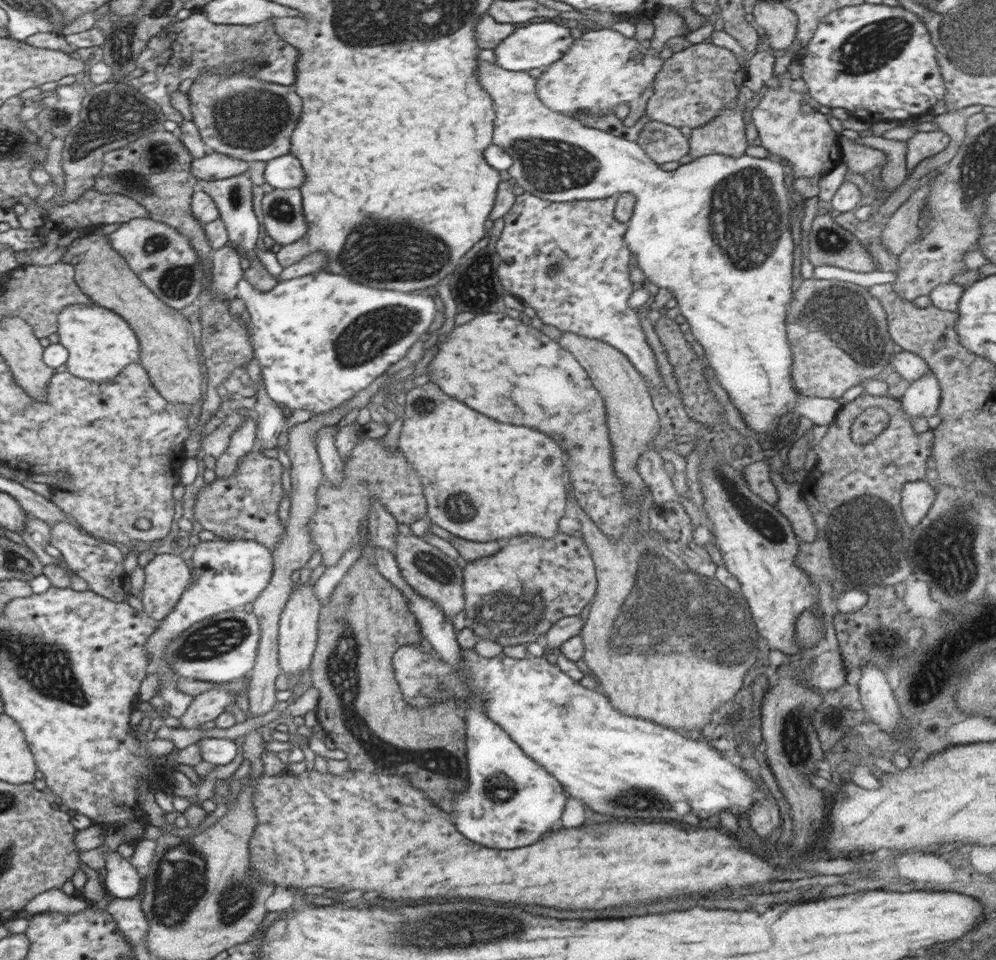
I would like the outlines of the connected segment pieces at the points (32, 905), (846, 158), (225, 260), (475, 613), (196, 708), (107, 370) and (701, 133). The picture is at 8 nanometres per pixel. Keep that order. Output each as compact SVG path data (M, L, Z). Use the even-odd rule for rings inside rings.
M52 888L44 891L36 897L32 897L26 904L26 912L38 914L48 911L78 914L88 907L88 903L72 897L62 891L61 888Z
M839 133L838 143L842 150L843 163L848 166L849 172L865 173L876 166L882 170L886 164L886 154L874 147L862 146Z
M228 244L222 248L215 249L214 256L211 257L212 278L208 287L213 291L218 299L226 297L240 278L242 278L242 264L240 264L240 254Z
M557 534L554 538L548 540L540 540L540 538L530 538L530 536L522 536L522 538L509 538L506 540L508 545L504 545L498 553L494 553L492 556L486 556L484 558L478 558L478 560L472 560L468 562L462 569L463 576L463 591L465 596L465 611L467 625L470 629L473 629L477 636L481 638L489 638L490 640L497 641L501 645L517 645L530 644L535 640L535 637L542 636L548 629L561 618L576 616L584 610L584 607L588 605L592 600L598 585L598 578L596 578L596 566L594 560L588 556L588 546L584 544L580 536Z
M218 686L198 694L193 699L192 706L178 718L180 719L178 727L198 728L201 724L216 719L224 713L226 706L232 705L235 701L236 693L228 690L226 686Z
M76 304L66 307L60 312L57 333L59 343L69 355L65 363L67 372L76 378L92 380L97 384L108 383L141 358L140 338L133 332L132 326L118 313L100 305Z
M742 84L736 106L722 109L705 126L692 129L689 154L693 160L710 154L725 154L734 158L745 154L748 142L742 116L755 95L748 86Z

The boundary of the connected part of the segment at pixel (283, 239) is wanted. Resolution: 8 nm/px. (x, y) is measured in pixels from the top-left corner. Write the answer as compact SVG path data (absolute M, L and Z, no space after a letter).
M278 190L263 196L264 230L281 246L292 244L306 236L308 223L303 212L301 190Z

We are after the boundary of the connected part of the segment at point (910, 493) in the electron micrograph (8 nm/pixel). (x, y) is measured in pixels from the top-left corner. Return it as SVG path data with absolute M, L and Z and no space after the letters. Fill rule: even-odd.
M929 479L912 481L902 487L899 506L902 507L903 518L912 527L928 514L935 501L935 492L934 483Z

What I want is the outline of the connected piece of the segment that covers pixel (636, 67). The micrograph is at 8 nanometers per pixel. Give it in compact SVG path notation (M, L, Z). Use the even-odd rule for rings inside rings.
M595 28L583 32L581 38L573 40L570 50L545 68L542 68L541 75L536 78L536 92L542 103L549 109L558 111L562 115L574 117L574 112L582 112L593 117L603 118L608 115L608 110L616 112L619 104L629 102L641 96L646 88L654 84L658 71L662 69L664 59L654 58L644 53L639 41L634 38L627 38L620 32L608 28Z

